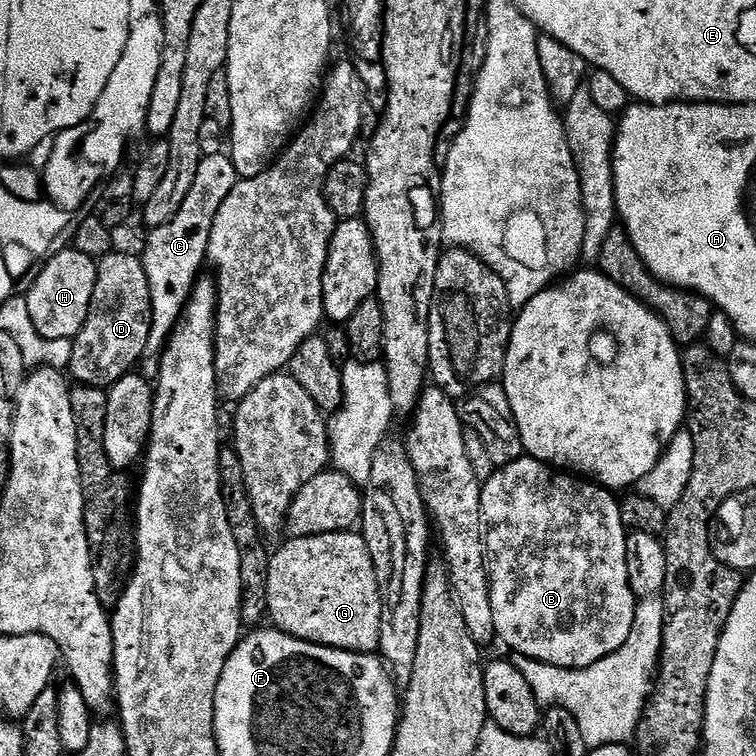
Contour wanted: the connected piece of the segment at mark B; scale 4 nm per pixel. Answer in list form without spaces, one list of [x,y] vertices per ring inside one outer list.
[[[523,455],[519,460],[497,467],[489,481],[480,489],[480,519],[484,534],[486,563],[488,565],[488,585],[490,586],[490,604],[493,606],[494,626],[499,643],[502,642],[517,656],[525,656],[543,664],[553,664],[559,668],[585,668],[610,654],[614,654],[630,638],[630,630],[634,626],[634,614],[638,597],[632,592],[628,567],[626,566],[626,546],[629,533],[626,531],[620,513],[620,500],[609,489],[599,484],[557,470],[530,455]]]

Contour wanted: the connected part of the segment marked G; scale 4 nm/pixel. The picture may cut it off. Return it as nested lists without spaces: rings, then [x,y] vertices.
[[[359,531],[331,532],[317,536],[288,538],[280,549],[271,553],[267,619],[275,627],[299,640],[325,644],[344,652],[372,654],[380,647],[380,631],[384,617],[384,598],[376,577],[376,567],[363,535]]]

